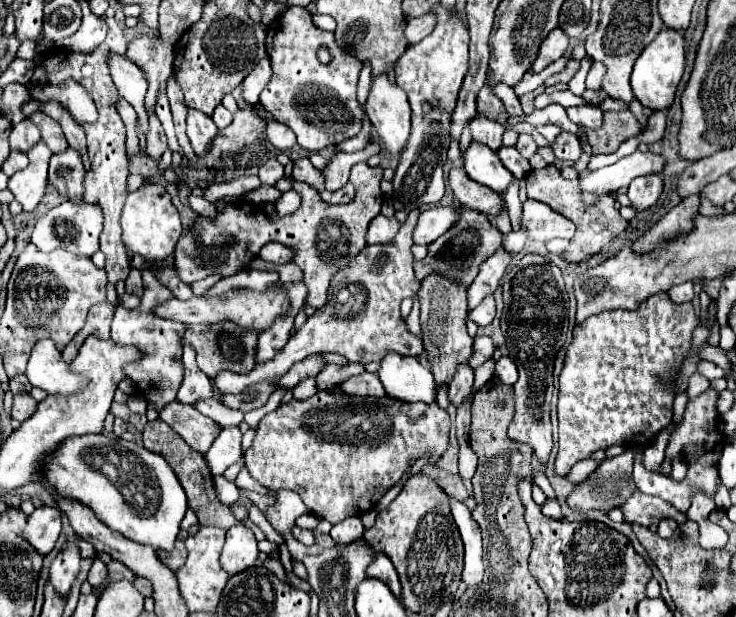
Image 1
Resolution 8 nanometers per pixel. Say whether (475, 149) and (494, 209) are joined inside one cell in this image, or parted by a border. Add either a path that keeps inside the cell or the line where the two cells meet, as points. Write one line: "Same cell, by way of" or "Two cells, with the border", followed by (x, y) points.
Two cells, with the border (463, 168), (471, 180), (477, 181), (479, 184), (485, 185), (487, 188), (492, 189), (492, 191), (500, 194)

